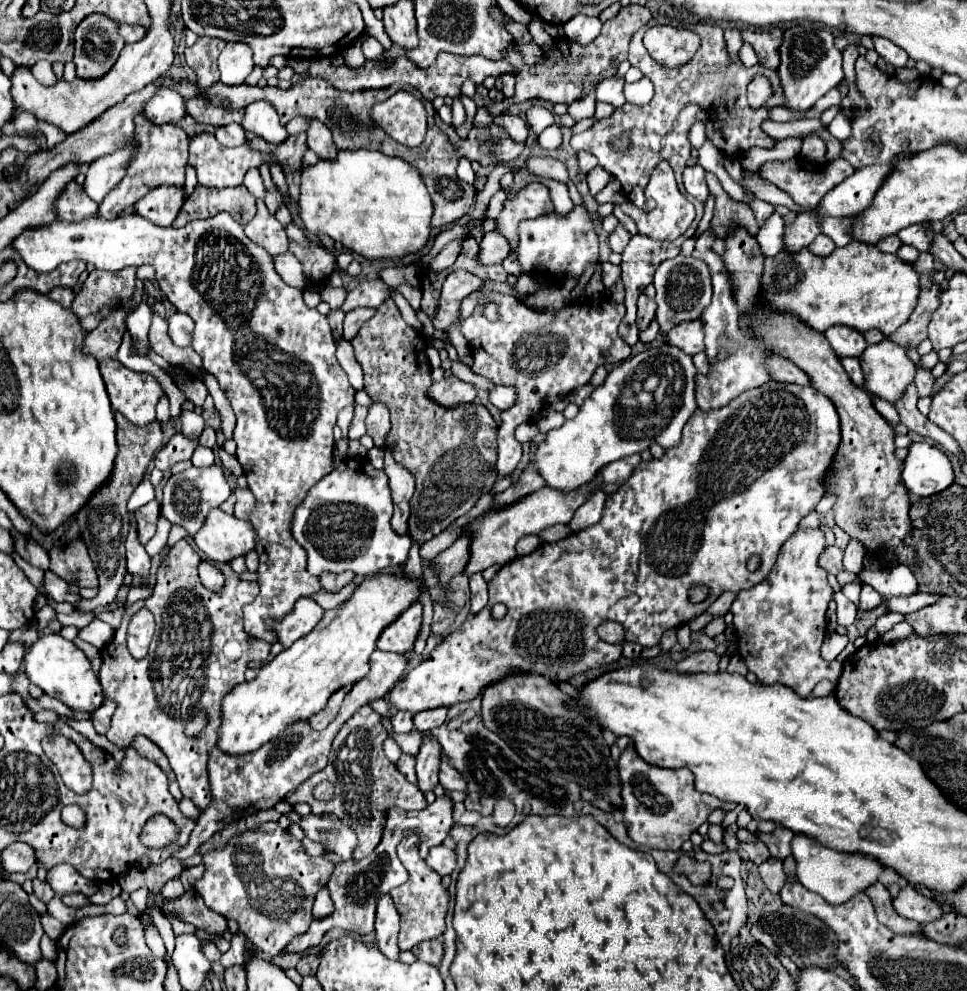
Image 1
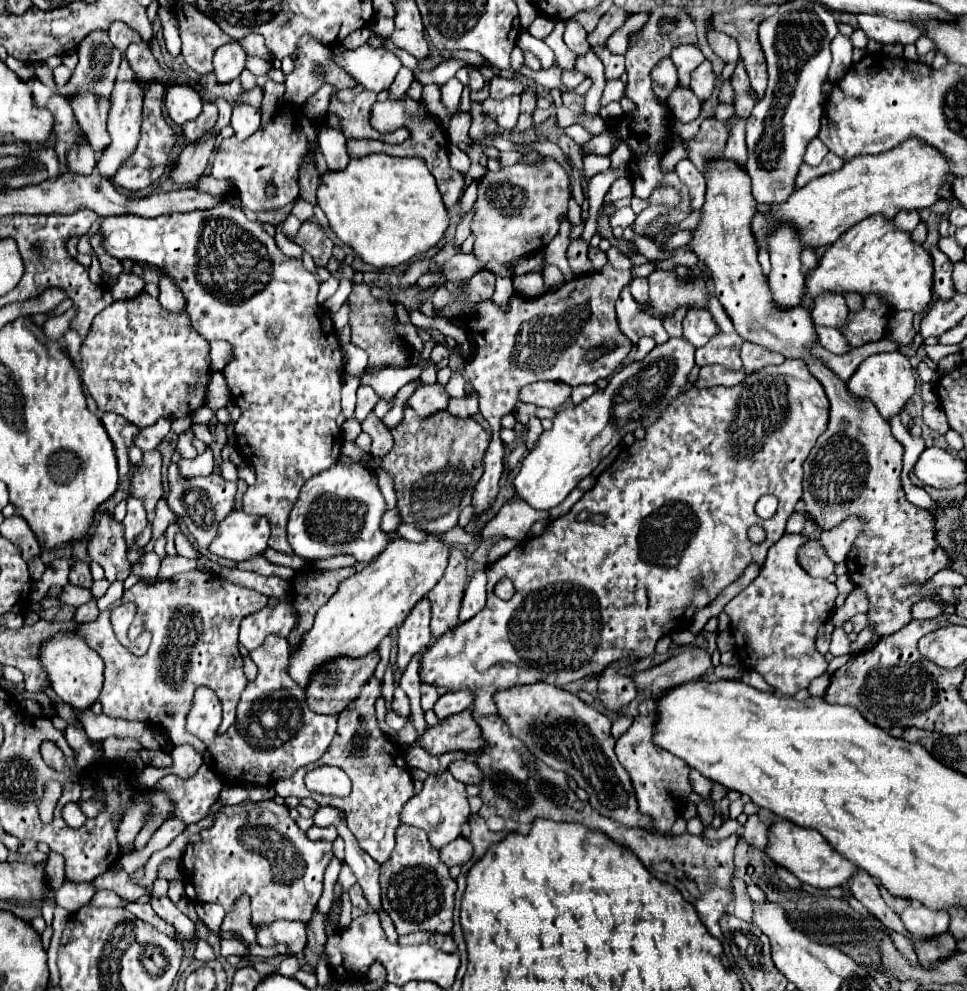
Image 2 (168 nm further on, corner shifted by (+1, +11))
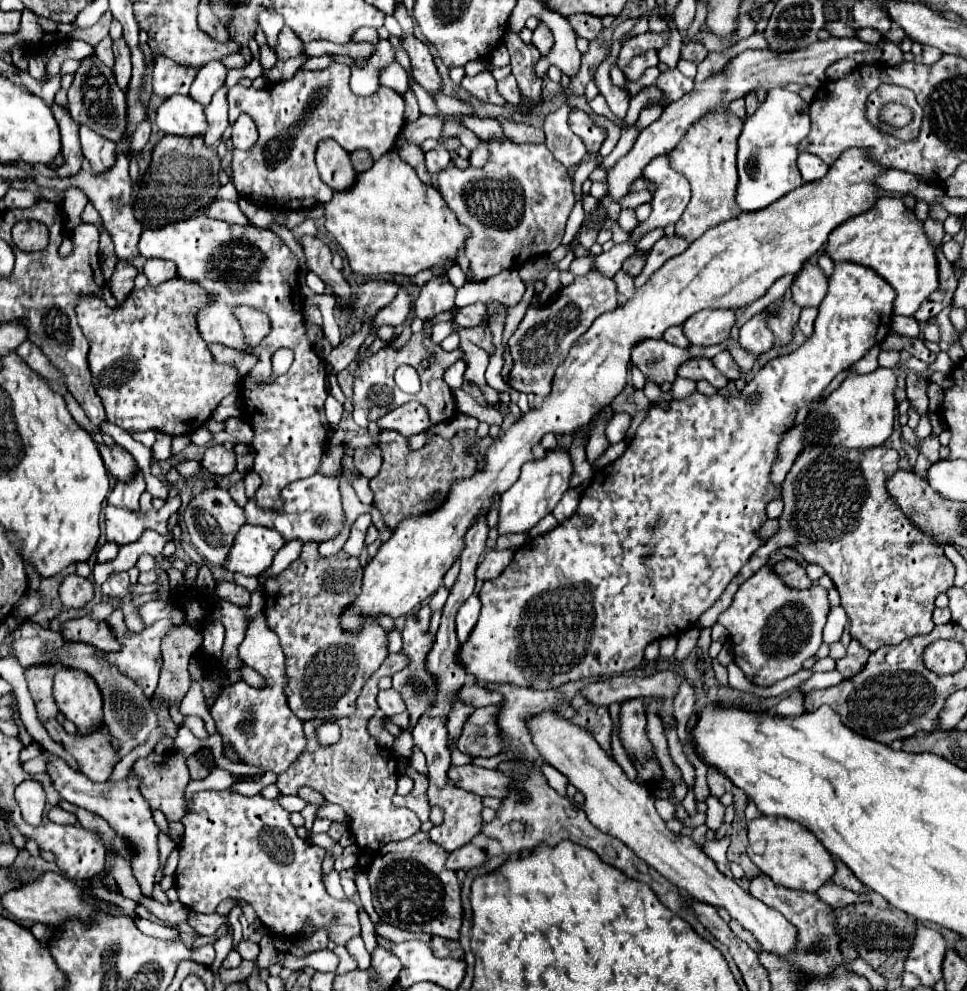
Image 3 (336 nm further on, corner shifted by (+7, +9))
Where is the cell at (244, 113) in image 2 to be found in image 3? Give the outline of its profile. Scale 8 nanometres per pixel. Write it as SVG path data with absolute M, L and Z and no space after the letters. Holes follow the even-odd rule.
M240 115L238 121L232 123L232 145L236 149L248 151L256 143L256 139L258 139L258 131L252 117Z

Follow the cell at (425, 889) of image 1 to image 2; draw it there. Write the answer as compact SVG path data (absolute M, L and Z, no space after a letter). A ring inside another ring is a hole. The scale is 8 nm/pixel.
M400 825L396 831L396 847L390 861L382 865L380 873L382 905L388 911L398 935L414 931L450 933L456 881L448 873L448 865L440 861L438 851L428 843L424 829Z

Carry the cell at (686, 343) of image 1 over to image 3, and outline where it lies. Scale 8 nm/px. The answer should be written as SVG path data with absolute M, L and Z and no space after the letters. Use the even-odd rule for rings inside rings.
M702 309L686 319L684 335L692 345L718 345L730 337L736 321L734 309Z

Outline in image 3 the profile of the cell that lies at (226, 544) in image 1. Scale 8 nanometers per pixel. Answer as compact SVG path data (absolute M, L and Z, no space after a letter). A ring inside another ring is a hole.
M246 525L236 535L226 569L258 577L272 565L274 555L284 547L284 543L284 537L274 529Z

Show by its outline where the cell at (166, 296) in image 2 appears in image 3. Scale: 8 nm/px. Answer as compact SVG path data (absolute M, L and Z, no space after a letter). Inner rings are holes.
M148 259L144 265L144 275L148 277L150 285L160 285L164 281L170 281L176 275L176 265L172 261Z

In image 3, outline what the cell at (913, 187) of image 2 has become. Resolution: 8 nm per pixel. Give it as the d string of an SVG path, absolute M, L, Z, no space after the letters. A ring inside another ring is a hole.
M846 151L818 183L804 183L762 211L738 215L708 229L692 241L682 255L668 259L636 289L624 303L624 315L612 315L610 311L594 319L590 329L570 347L564 363L558 365L550 395L540 407L532 407L512 423L510 429L488 447L484 467L468 479L456 479L446 501L436 511L398 523L392 537L382 543L374 559L366 565L362 593L356 603L344 611L342 625L356 633L364 617L378 619L378 613L386 613L398 619L432 597L442 585L444 573L458 561L466 531L492 511L494 495L502 495L516 483L520 467L536 461L532 447L538 445L546 433L554 433L556 437L574 435L626 387L632 347L646 339L662 339L668 327L682 325L700 309L746 307L764 297L780 277L788 273L796 275L840 223L874 205L880 197L878 187L874 187L878 173L884 171L866 159L866 151Z

